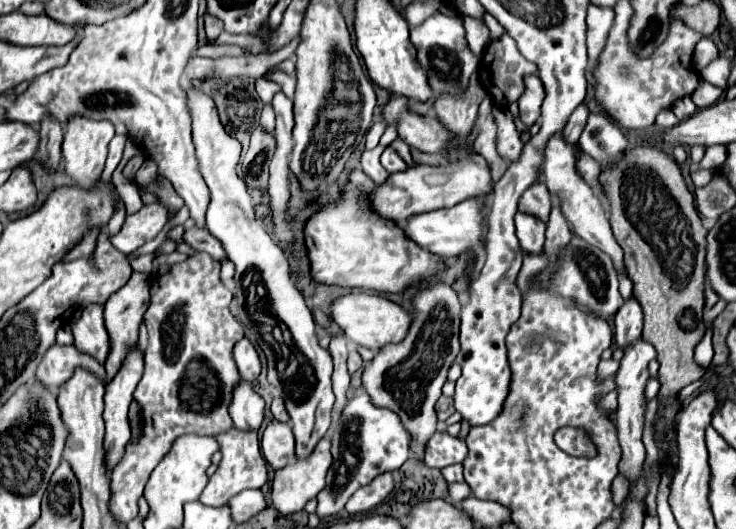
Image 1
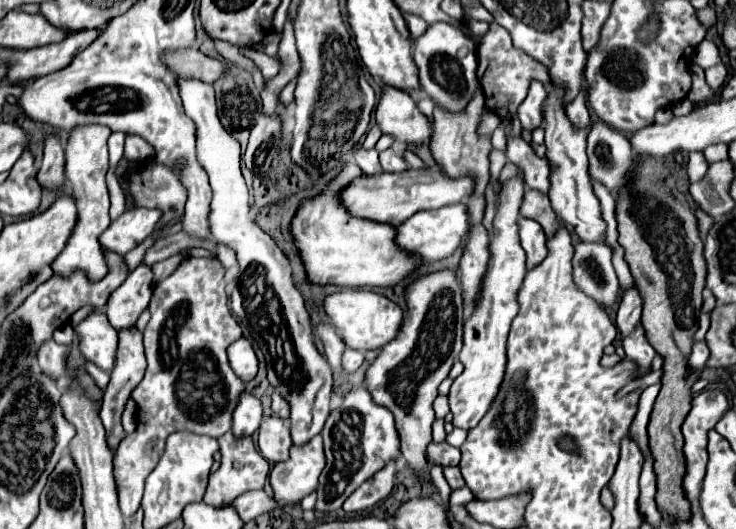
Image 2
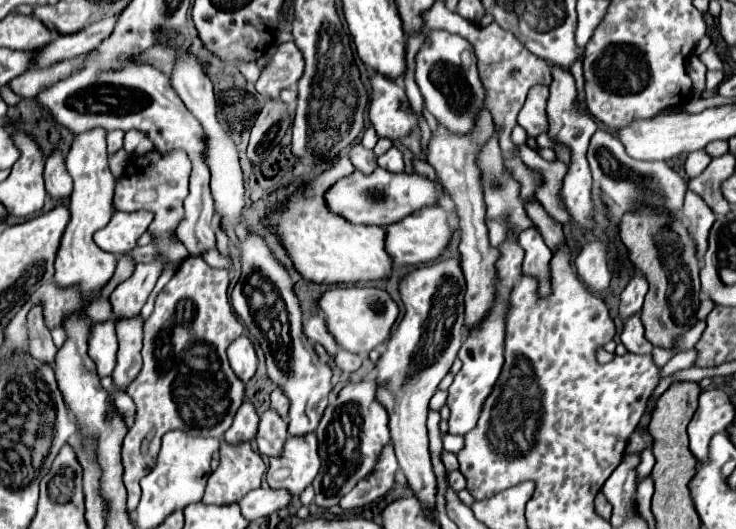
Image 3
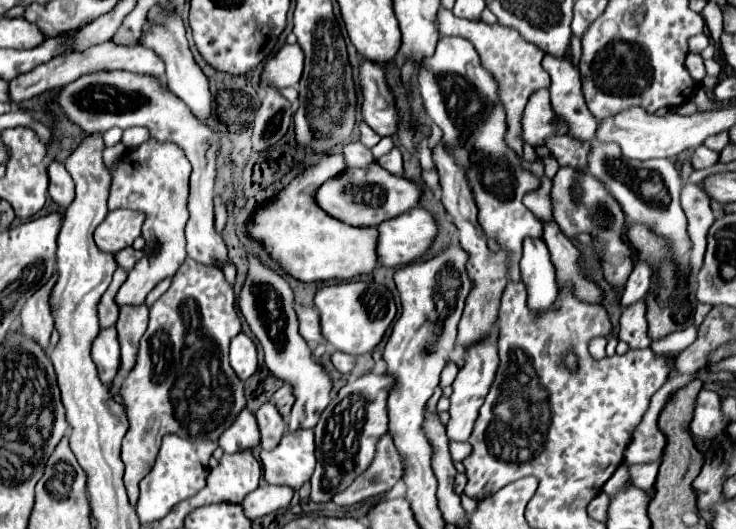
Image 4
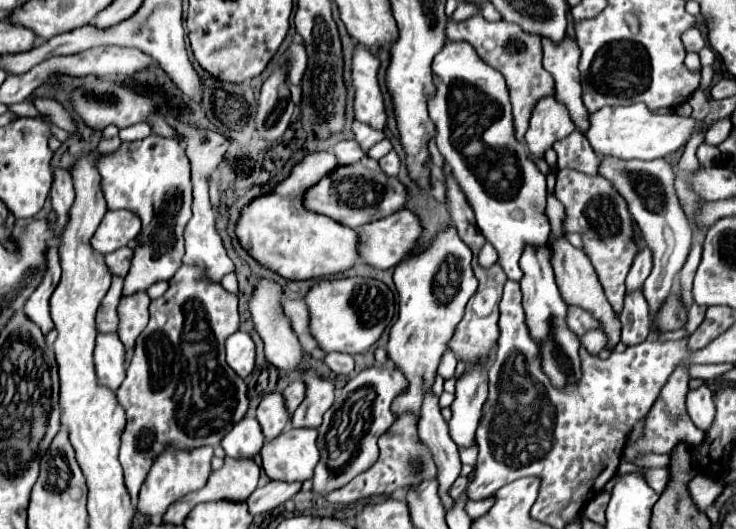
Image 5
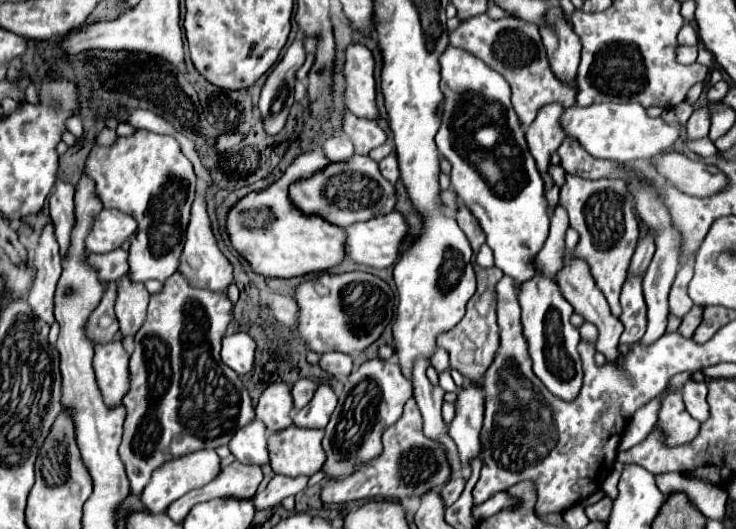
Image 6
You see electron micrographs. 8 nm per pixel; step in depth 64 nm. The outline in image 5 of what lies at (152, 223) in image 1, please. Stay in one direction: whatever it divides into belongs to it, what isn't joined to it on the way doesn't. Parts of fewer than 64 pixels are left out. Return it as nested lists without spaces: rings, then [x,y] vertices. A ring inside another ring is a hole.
[[[114,210],[106,212],[102,218],[98,230],[90,238],[90,244],[96,252],[108,254],[122,246],[126,246],[130,240],[134,240],[140,232],[140,220],[128,210]]]

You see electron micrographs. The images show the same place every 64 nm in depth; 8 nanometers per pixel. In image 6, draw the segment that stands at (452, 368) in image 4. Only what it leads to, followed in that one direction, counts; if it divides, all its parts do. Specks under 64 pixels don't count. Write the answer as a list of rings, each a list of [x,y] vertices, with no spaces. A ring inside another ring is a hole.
[[[436,348],[436,350],[434,350],[434,354],[430,356],[430,364],[432,364],[438,372],[450,368],[450,366],[448,366],[448,356],[446,356],[444,348]]]

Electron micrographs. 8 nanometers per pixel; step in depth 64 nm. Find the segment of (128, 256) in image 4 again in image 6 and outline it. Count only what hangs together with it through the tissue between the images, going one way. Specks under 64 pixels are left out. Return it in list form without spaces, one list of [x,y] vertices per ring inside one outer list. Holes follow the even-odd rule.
[[[112,250],[110,254],[88,254],[86,262],[90,268],[98,272],[98,278],[102,284],[110,284],[118,280],[118,276],[124,276],[128,272],[128,252],[124,250]]]

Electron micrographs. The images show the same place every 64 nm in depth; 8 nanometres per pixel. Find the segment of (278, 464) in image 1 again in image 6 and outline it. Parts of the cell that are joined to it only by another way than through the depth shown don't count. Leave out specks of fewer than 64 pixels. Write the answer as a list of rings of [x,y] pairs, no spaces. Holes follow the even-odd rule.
[[[274,382],[262,392],[256,406],[256,418],[266,424],[268,432],[278,432],[292,424],[292,408],[290,386],[286,382]]]

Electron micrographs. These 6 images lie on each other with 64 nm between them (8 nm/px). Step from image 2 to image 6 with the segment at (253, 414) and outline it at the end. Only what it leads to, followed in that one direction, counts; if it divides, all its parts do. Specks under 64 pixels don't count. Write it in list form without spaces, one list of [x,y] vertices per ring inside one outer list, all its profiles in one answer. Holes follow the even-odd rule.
[[[254,420],[246,428],[234,434],[234,440],[228,444],[230,452],[244,464],[270,464],[268,456],[268,434],[266,426],[260,420]]]

